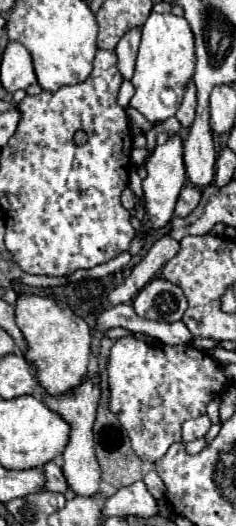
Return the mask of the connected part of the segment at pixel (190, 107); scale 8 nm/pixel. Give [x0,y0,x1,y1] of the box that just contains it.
[176,80,196,128]

